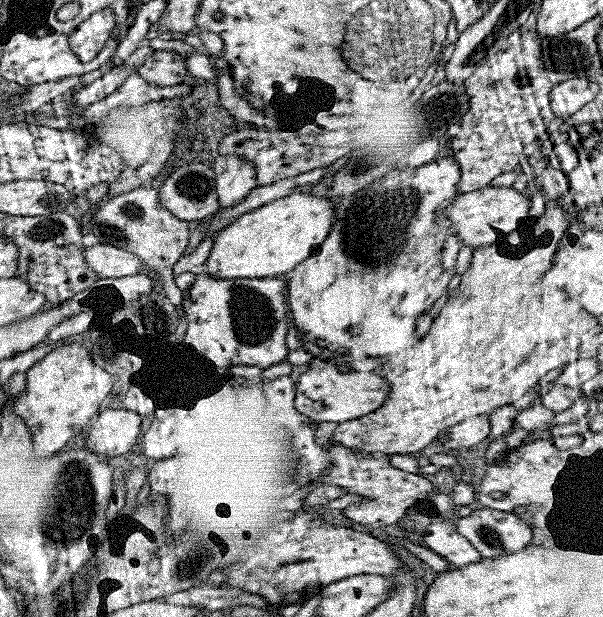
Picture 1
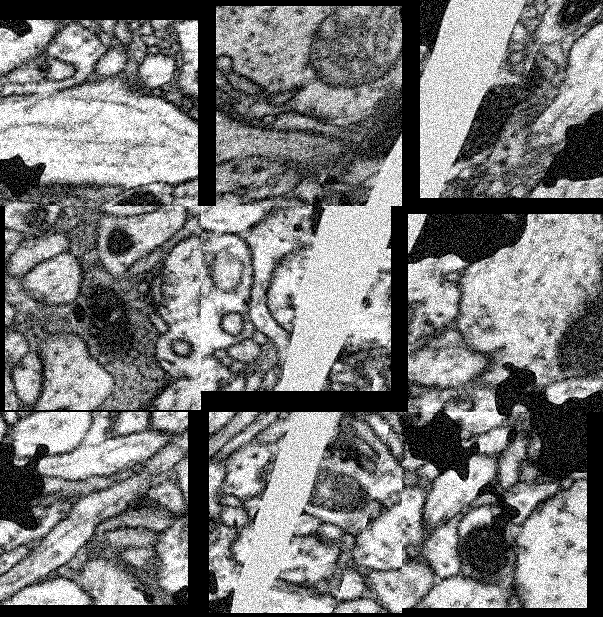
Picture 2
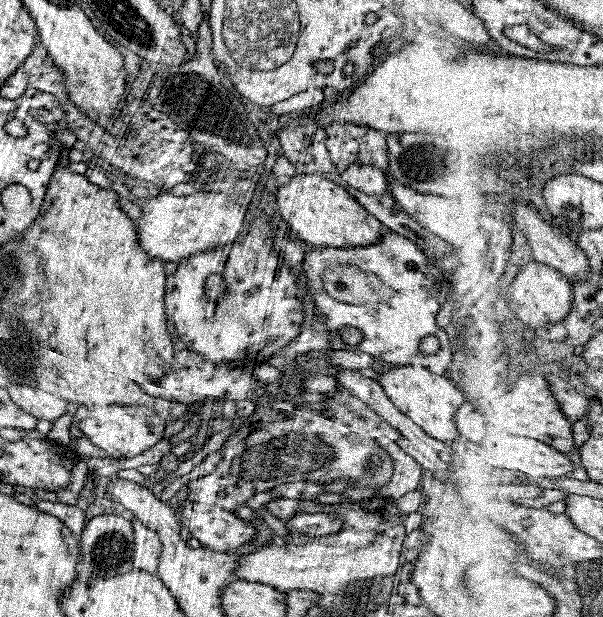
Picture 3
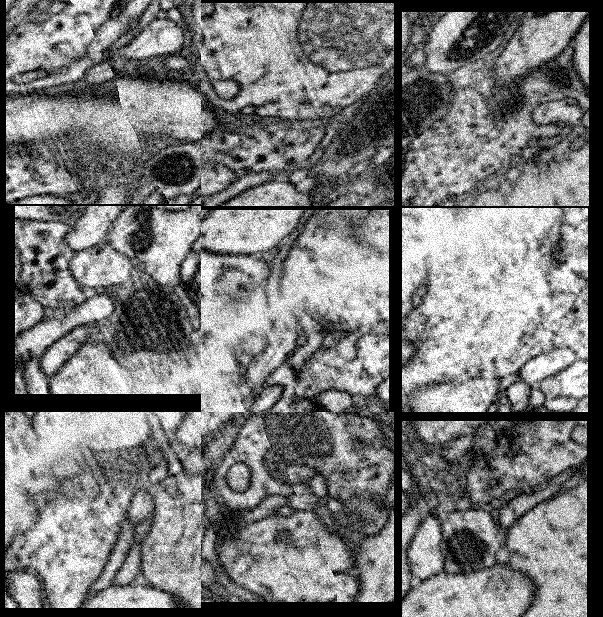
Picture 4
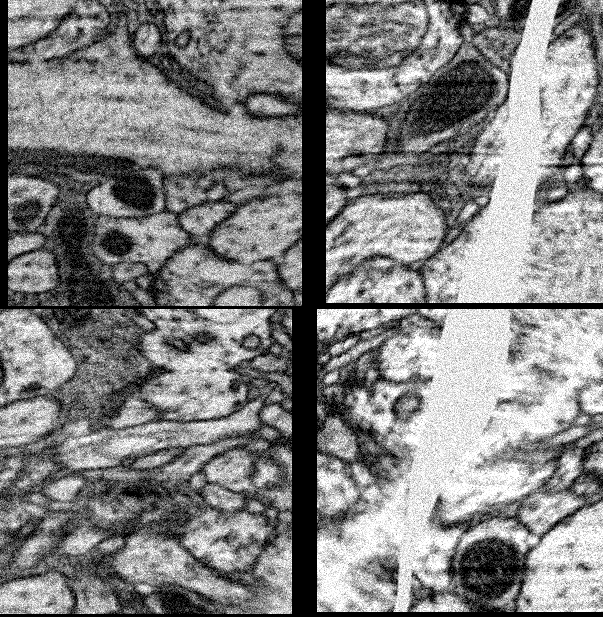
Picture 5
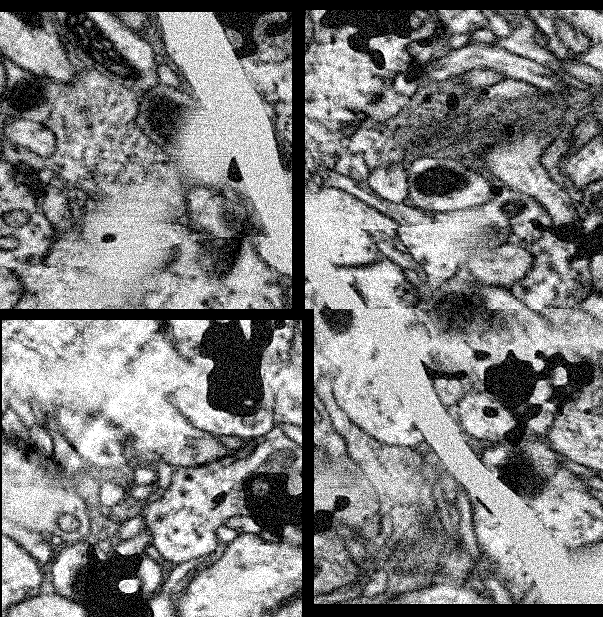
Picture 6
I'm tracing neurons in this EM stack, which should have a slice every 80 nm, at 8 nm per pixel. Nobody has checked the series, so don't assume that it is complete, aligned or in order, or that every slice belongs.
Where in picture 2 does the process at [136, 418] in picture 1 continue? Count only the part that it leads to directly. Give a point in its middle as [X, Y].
[55, 431]

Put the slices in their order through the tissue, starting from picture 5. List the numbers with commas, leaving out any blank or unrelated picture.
5, 2, 3, 4, 6, 1

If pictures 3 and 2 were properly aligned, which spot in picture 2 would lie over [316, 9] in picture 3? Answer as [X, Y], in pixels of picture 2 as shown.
[290, 41]

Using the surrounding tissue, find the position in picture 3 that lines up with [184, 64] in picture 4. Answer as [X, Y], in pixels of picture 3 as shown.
[399, 41]

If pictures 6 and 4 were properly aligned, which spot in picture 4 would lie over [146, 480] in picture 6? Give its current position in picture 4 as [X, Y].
[406, 451]

